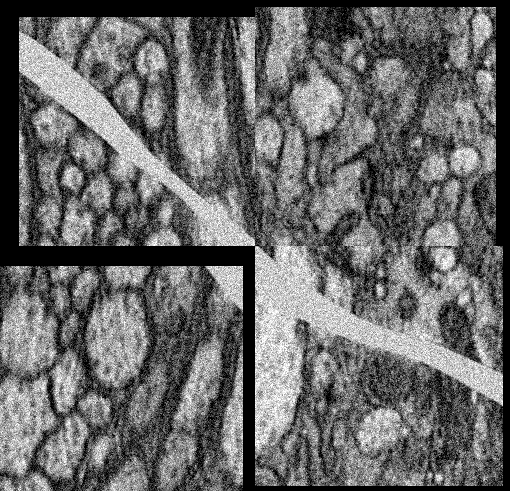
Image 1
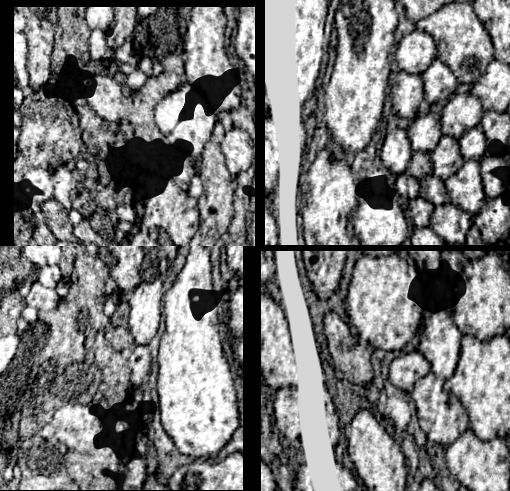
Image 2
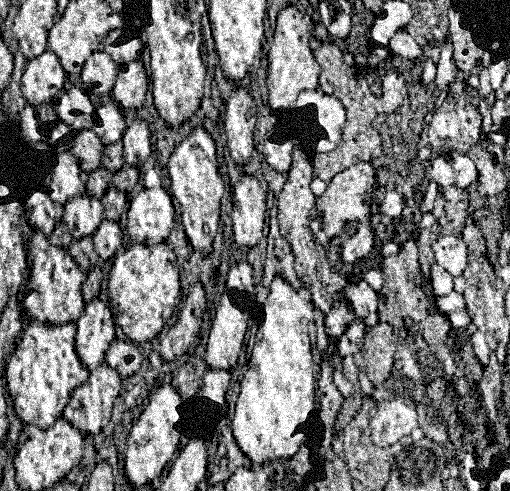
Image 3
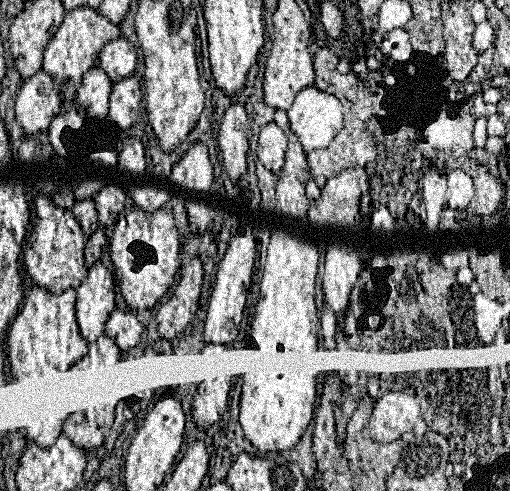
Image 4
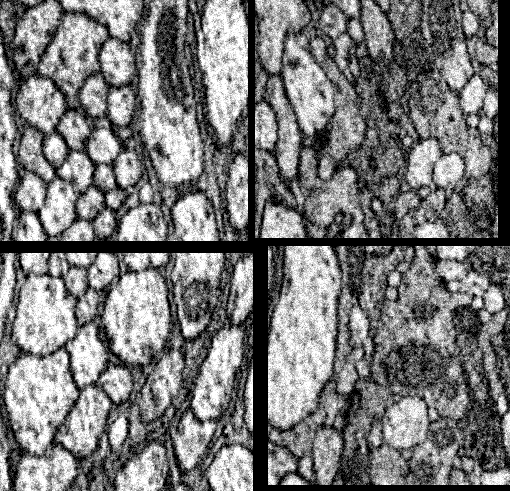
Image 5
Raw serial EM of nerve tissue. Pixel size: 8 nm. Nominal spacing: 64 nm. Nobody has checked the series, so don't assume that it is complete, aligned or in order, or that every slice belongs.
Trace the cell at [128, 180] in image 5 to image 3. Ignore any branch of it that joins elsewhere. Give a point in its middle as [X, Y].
[137, 139]

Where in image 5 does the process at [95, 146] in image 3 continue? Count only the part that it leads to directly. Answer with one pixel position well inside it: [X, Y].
[78, 169]

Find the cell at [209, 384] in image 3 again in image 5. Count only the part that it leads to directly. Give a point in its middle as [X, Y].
[191, 444]

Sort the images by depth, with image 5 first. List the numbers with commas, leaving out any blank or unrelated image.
5, 1, 2, 4, 3

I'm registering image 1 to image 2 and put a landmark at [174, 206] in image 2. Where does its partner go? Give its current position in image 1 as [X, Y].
[333, 193]

